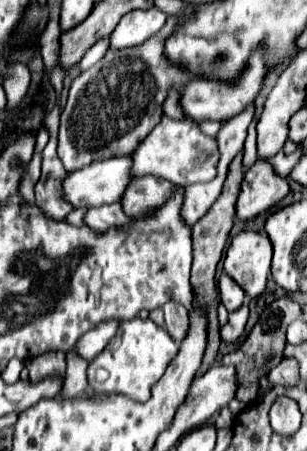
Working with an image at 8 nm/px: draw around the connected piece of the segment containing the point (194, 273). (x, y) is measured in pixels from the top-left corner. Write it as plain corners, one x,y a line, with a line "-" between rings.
239,153
231,165
229,165
229,173
227,179
223,183
223,191
217,197
217,201
211,205
211,209
191,227
193,229
193,267
191,267
191,285
195,289
195,293
199,297
203,297
203,301
207,303
207,313
209,313
209,335
207,335
207,351
203,357
203,365
199,369
197,375
205,373
205,369
211,367
211,363
215,361
217,349
219,349
219,321
217,321
217,291
215,291
215,267
217,261
223,255
223,247
225,241
229,237
229,231
233,227
235,221
235,203
237,203
237,195
241,189
241,181
243,181
243,167
241,167
241,157
243,153

